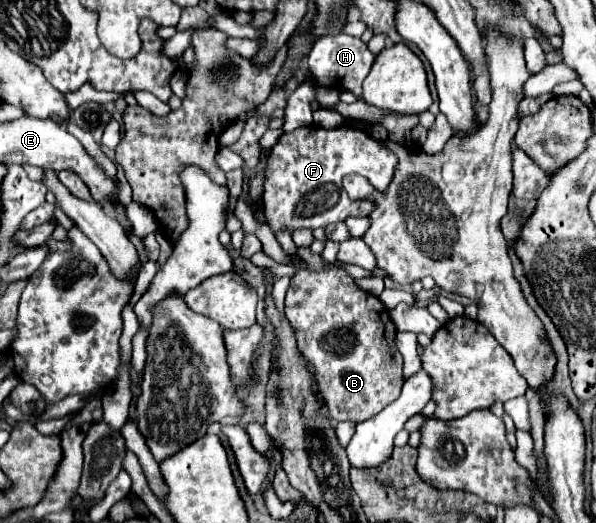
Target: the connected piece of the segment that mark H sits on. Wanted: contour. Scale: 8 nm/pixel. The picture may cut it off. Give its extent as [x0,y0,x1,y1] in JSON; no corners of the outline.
[309,33,375,99]

